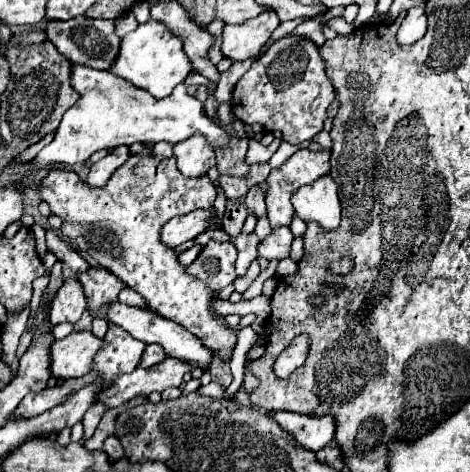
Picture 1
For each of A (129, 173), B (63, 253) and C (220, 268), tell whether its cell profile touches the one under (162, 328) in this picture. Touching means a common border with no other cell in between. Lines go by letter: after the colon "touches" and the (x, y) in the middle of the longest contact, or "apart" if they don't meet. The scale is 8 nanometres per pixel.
A: touches (184, 328)
B: apart
C: apart

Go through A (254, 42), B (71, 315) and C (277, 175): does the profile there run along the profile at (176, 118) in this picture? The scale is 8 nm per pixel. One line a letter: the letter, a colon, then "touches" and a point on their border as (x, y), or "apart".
A: apart
B: apart
C: apart

